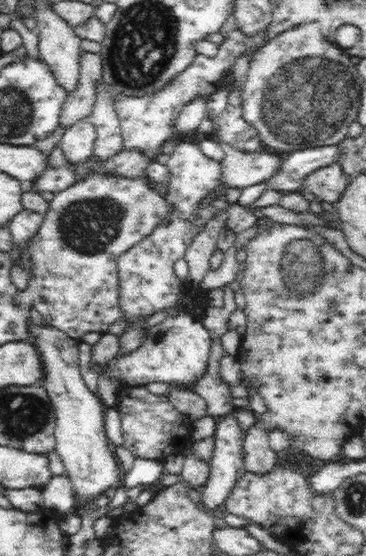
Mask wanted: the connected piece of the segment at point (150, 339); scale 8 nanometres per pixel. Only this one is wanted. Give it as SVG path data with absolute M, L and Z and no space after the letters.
M186 314L168 316L156 326L148 328L143 345L128 355L116 356L108 365L108 375L119 382L130 385L146 385L154 381L162 381L179 387L191 388L206 373L213 346L213 332L202 324L200 318L194 318Z

